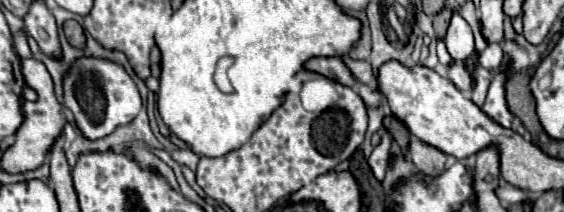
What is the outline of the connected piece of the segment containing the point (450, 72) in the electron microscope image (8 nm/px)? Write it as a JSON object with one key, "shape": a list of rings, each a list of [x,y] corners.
{"shape":[[[437,40],[437,56],[439,56],[439,62],[447,68],[447,76],[449,80],[461,90],[465,92],[467,96],[471,94],[473,90],[473,78],[471,78],[471,70],[467,70],[463,64],[459,62],[453,62],[453,58],[449,56],[447,48],[445,48],[445,40]]]}

